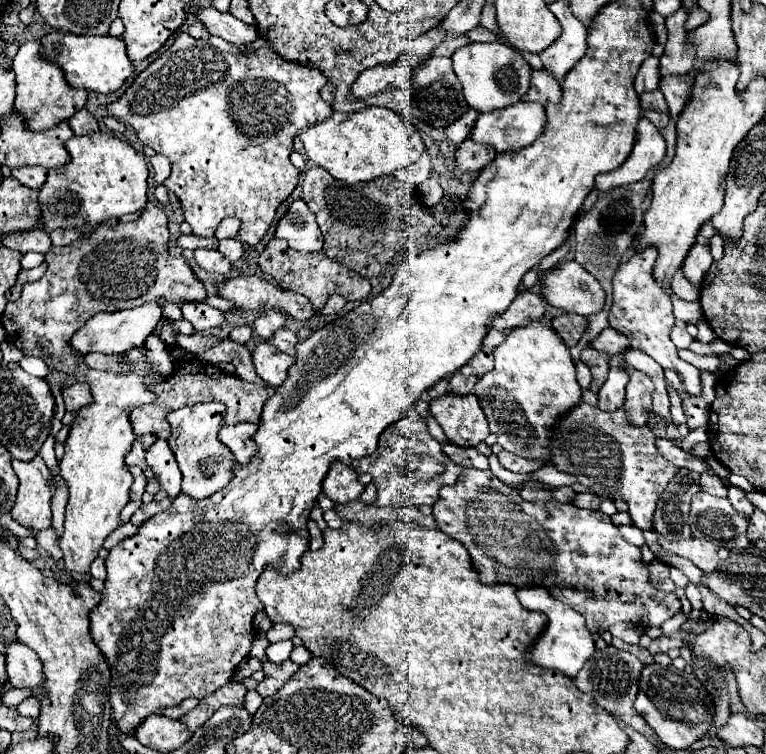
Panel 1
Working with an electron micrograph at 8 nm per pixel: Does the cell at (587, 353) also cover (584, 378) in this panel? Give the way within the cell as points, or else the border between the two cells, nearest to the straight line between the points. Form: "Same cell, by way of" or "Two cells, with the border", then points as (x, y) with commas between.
Two cells, with the border (580, 361), (582, 361), (590, 369), (592, 375), (592, 383), (590, 384), (590, 389)

